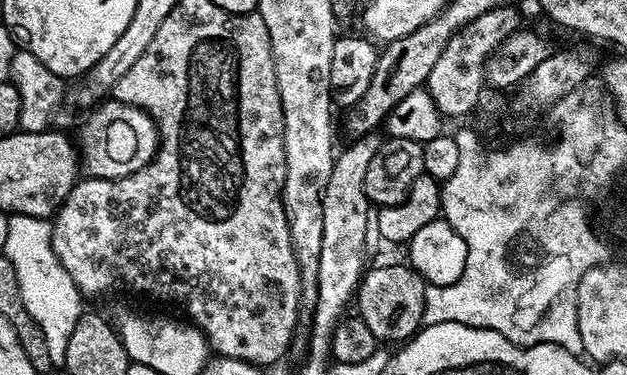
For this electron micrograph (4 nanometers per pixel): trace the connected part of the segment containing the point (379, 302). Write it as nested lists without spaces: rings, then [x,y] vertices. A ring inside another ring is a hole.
[[[409,263],[382,264],[379,268],[367,267],[362,273],[356,293],[356,314],[368,322],[368,330],[376,334],[379,342],[398,340],[405,342],[423,327],[427,283]]]

